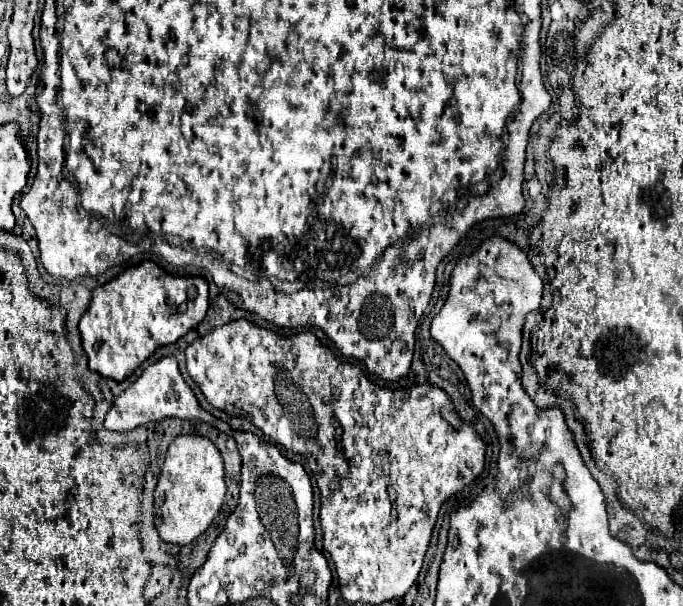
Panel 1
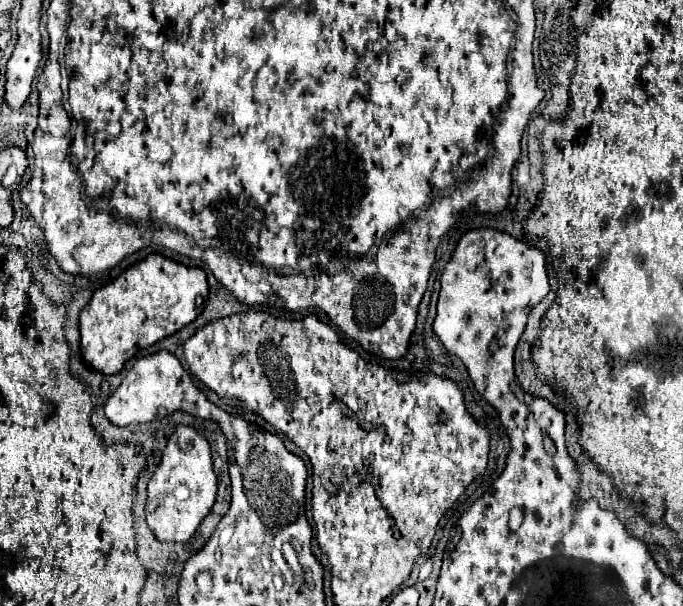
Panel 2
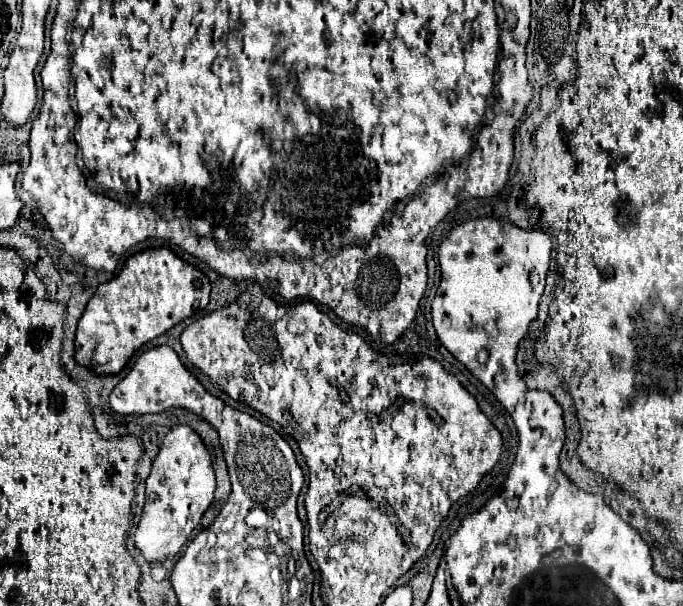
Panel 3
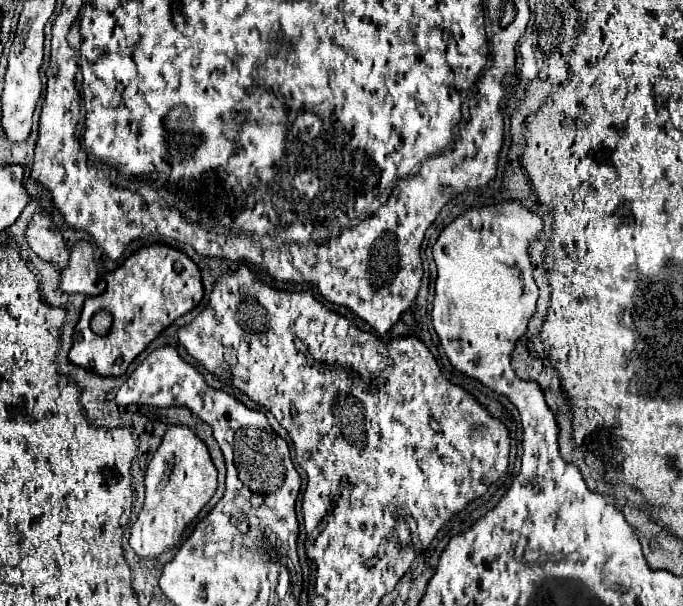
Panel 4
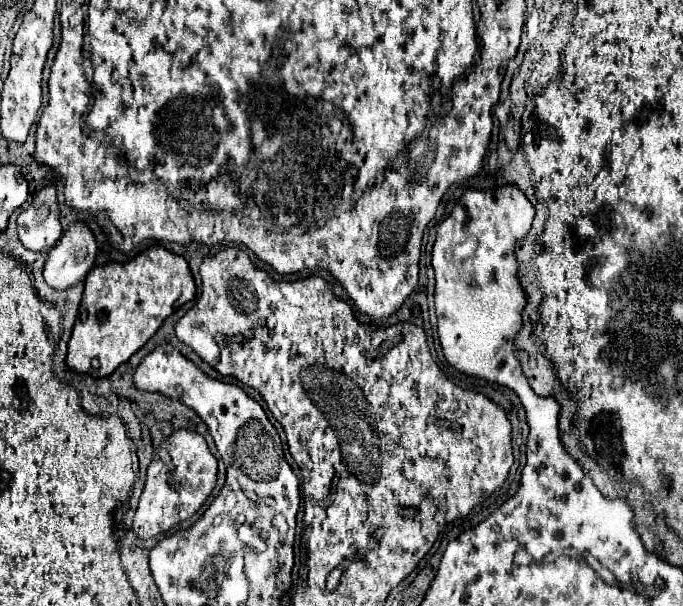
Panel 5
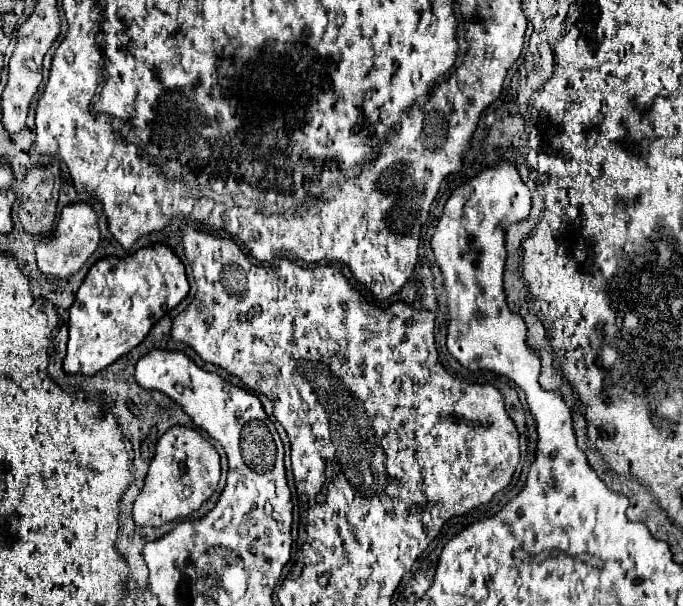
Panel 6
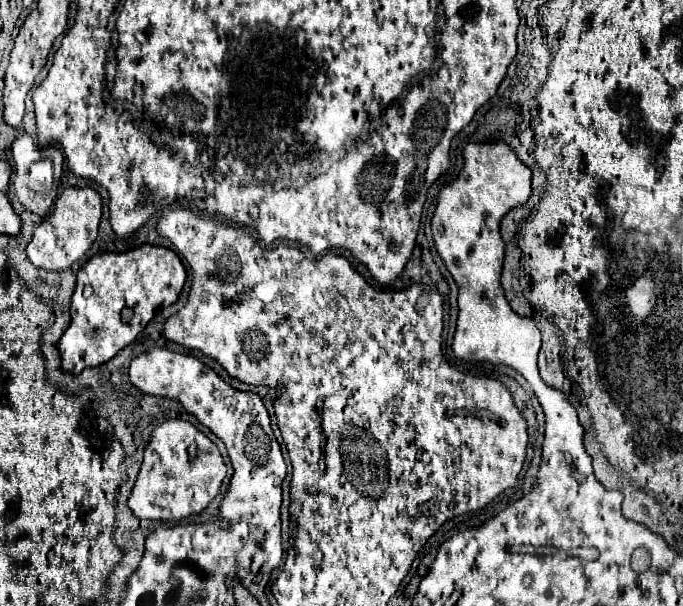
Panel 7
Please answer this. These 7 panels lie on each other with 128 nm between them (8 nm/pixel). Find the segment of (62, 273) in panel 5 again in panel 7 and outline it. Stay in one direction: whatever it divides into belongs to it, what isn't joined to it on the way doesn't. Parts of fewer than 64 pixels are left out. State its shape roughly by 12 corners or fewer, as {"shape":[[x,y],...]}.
{"shape":[[66,188],[26,246],[36,268],[70,268],[96,240],[102,202]]}

